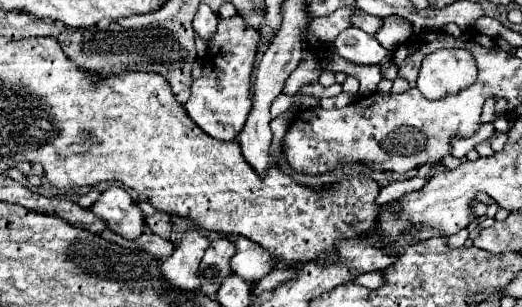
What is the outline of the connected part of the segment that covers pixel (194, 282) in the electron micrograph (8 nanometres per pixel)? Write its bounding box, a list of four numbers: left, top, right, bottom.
[162,229,210,291]

